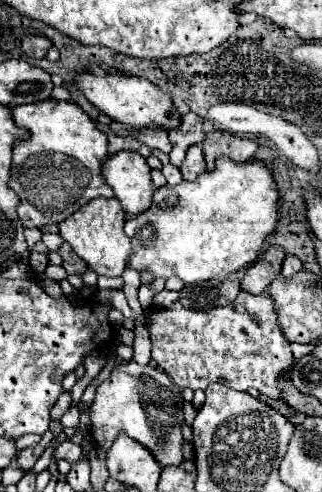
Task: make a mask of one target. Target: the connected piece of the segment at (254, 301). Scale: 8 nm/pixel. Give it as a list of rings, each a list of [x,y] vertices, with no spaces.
[[[241,290],[239,296],[233,300],[233,304],[219,306],[209,312],[193,312],[193,310],[183,308],[179,302],[175,302],[171,310],[163,310],[163,308],[155,310],[153,308],[151,312],[153,312],[151,314],[151,330],[149,330],[151,342],[153,342],[151,356],[157,362],[157,366],[167,376],[171,376],[171,380],[179,388],[205,390],[209,384],[219,382],[219,384],[227,384],[233,390],[247,392],[249,388],[255,388],[267,398],[279,398],[277,376],[283,370],[287,370],[295,360],[291,356],[289,340],[279,330],[273,302],[267,294],[253,296],[253,294],[247,294]]]

